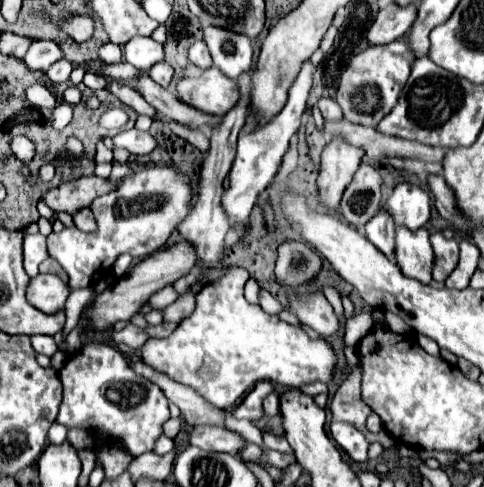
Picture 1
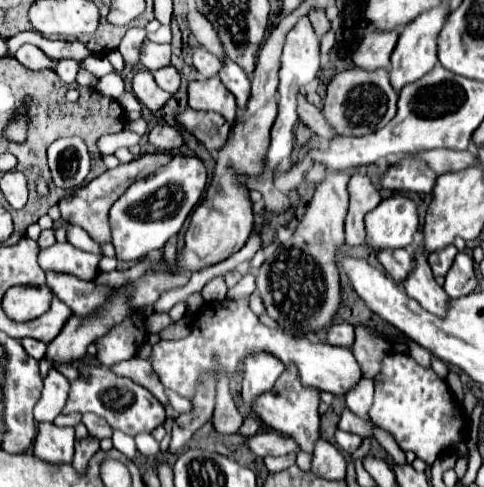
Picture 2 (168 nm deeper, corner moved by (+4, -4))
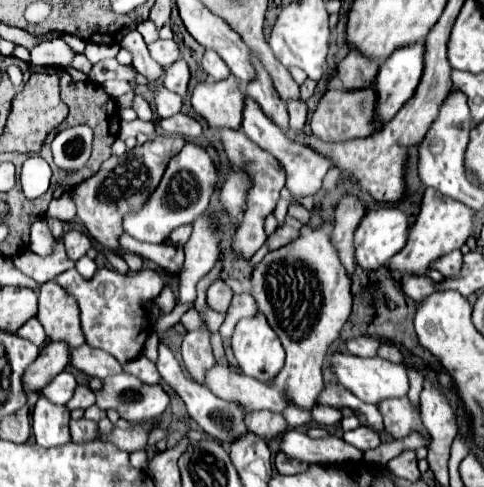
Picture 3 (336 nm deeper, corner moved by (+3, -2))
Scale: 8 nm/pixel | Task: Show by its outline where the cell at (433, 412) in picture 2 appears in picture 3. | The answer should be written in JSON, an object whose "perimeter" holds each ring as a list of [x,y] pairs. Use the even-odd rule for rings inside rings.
{"perimeter":[[[407,396],[403,398],[389,398],[389,400],[381,400],[377,404],[383,422],[385,422],[385,430],[393,436],[393,438],[405,438],[413,432],[419,432],[421,436],[429,436],[425,424],[421,422],[421,408],[413,406],[411,400]]]}

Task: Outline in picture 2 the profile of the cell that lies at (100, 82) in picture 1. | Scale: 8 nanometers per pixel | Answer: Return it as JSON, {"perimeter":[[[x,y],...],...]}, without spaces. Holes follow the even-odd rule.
{"perimeter":[[[116,72],[114,74],[108,74],[108,76],[102,76],[100,82],[98,82],[98,86],[96,86],[96,90],[100,94],[110,96],[110,98],[118,98],[124,92],[124,80]]]}

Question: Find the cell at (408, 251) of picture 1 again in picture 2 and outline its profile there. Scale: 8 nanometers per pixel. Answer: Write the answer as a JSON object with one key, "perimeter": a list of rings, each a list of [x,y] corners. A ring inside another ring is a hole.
{"perimeter":[[[422,246],[414,250],[414,258],[416,258],[416,266],[412,274],[404,280],[404,288],[408,296],[414,298],[424,310],[432,312],[434,316],[444,316],[444,312],[448,312],[448,304],[452,302],[452,298],[444,292],[442,286],[436,284],[434,274],[424,258]]]}

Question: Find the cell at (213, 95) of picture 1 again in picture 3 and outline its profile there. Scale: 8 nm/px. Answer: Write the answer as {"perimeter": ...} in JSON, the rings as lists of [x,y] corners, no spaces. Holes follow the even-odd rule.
{"perimeter":[[[229,76],[221,82],[199,82],[191,96],[193,110],[203,116],[211,128],[239,128],[245,94],[237,80]]]}

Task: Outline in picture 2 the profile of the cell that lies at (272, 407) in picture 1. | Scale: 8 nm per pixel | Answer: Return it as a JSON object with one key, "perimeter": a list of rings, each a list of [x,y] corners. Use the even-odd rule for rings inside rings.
{"perimeter":[[[248,416],[246,420],[244,420],[244,424],[240,426],[240,430],[238,430],[238,436],[254,436],[256,432],[258,432],[258,420],[254,418],[254,416]]]}

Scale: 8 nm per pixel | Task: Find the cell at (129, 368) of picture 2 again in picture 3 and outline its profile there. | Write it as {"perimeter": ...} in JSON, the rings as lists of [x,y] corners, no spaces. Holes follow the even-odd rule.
{"perimeter":[[[87,344],[81,348],[71,348],[71,364],[75,368],[83,370],[85,374],[89,374],[93,378],[101,378],[101,380],[123,372],[123,364],[117,362],[111,354],[91,348]]]}

